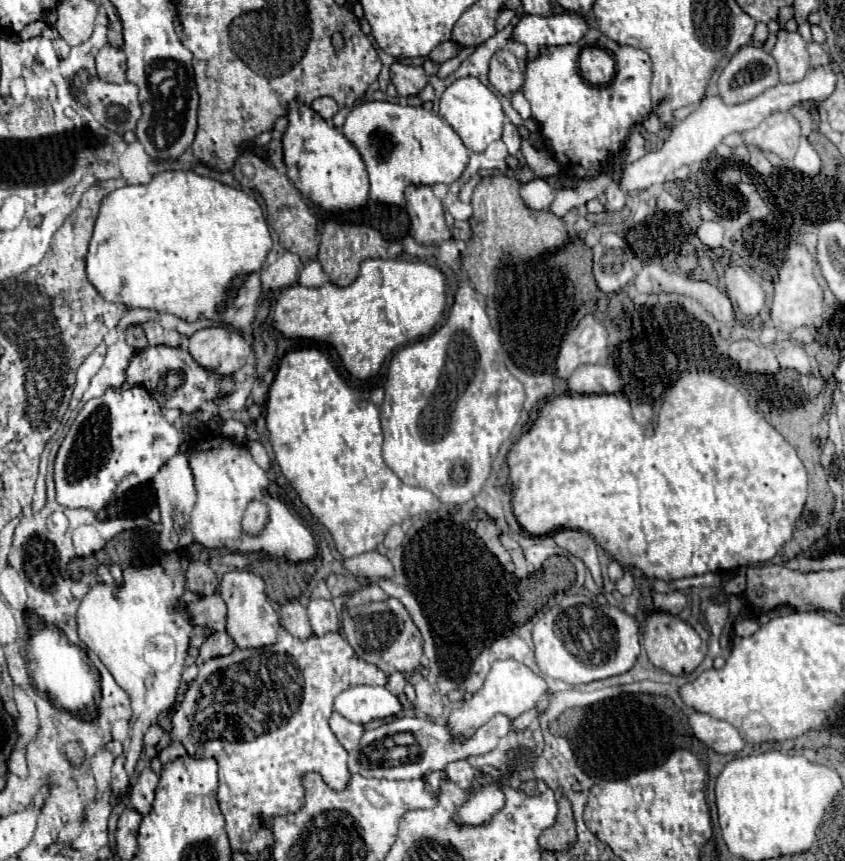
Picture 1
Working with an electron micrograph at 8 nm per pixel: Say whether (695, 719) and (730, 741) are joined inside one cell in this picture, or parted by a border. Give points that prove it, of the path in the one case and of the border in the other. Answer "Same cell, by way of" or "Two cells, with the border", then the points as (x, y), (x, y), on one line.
Same cell, by way of (727, 728), (732, 740)

